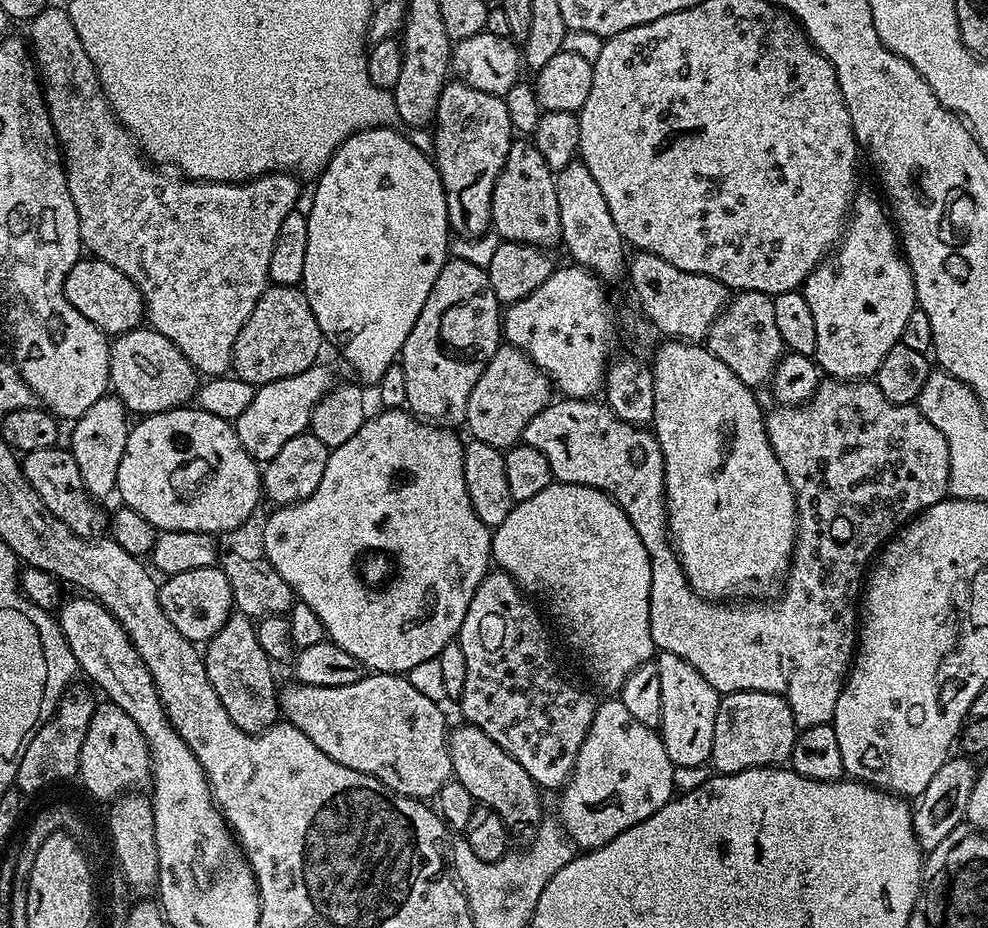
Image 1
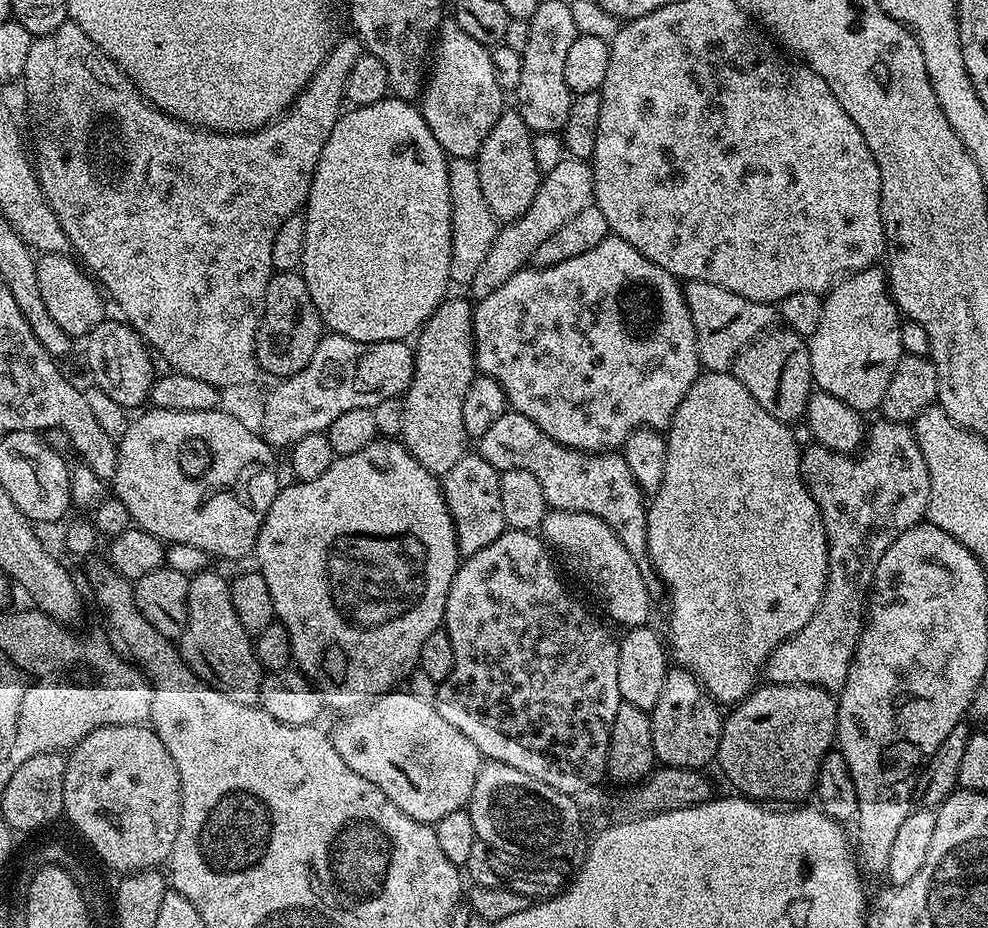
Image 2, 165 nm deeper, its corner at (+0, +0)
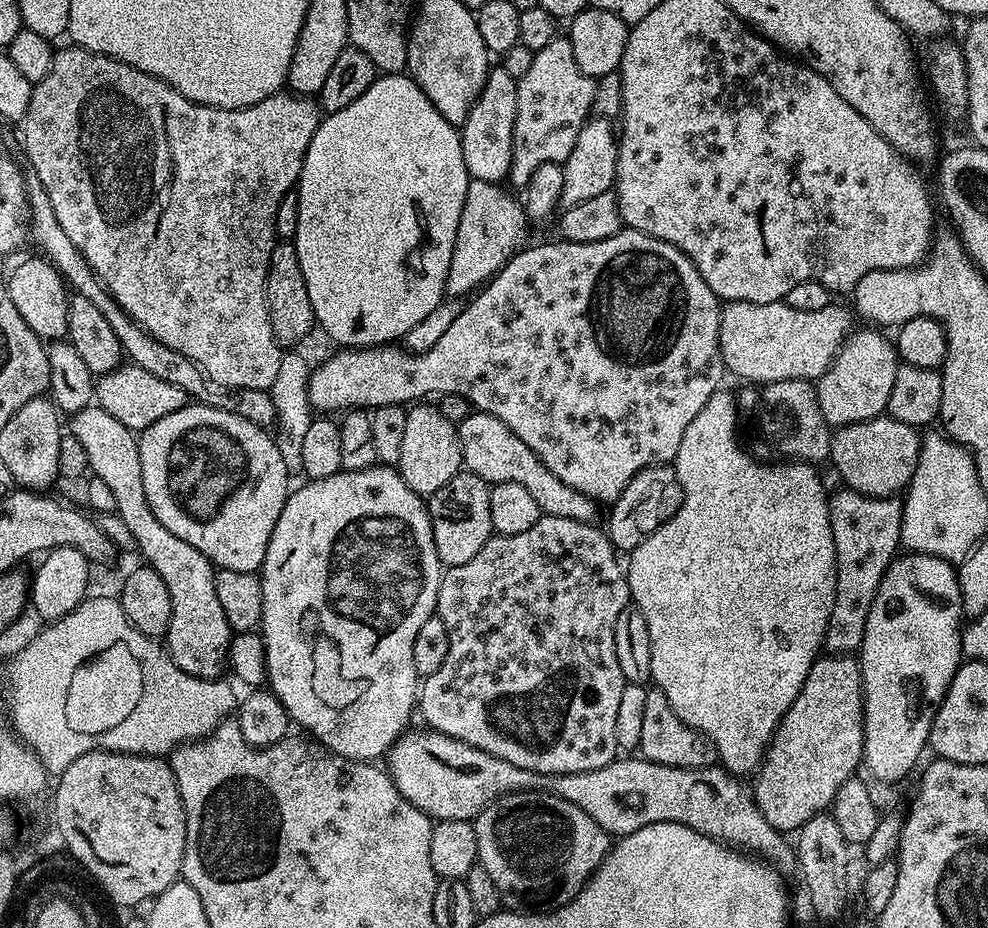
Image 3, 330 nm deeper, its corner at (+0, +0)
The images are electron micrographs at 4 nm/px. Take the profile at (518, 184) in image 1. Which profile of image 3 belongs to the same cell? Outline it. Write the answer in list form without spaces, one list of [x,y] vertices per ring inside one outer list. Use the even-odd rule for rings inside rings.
[[[502,66],[488,69],[485,85],[472,101],[468,116],[459,129],[462,142],[462,162],[466,162],[469,177],[482,182],[500,184],[507,181],[514,154],[514,118],[518,118],[516,81]]]

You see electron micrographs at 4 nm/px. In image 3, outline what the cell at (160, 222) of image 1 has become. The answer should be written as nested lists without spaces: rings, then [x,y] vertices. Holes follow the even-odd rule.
[[[67,47],[62,49],[61,52],[59,49],[53,55],[52,65],[46,74],[46,78],[42,78],[42,82],[34,85],[32,97],[30,98],[30,106],[26,110],[22,121],[22,127],[24,127],[24,156],[28,159],[29,166],[32,167],[30,169],[31,175],[36,176],[38,182],[42,182],[42,190],[46,190],[46,198],[50,198],[50,206],[54,206],[54,214],[58,218],[58,226],[62,226],[62,230],[66,230],[70,242],[74,242],[74,246],[78,246],[78,250],[86,258],[86,262],[94,270],[96,277],[104,283],[104,289],[118,302],[118,306],[122,306],[125,314],[130,319],[136,321],[137,324],[143,326],[151,336],[158,338],[158,342],[162,342],[162,346],[170,346],[170,350],[178,350],[178,354],[186,354],[186,358],[190,358],[190,362],[197,364],[204,371],[205,376],[209,376],[215,384],[220,384],[223,388],[271,389],[274,378],[278,378],[278,362],[282,355],[282,346],[274,338],[274,330],[270,326],[270,314],[268,313],[268,303],[266,302],[266,294],[264,293],[266,290],[268,267],[270,266],[270,254],[272,253],[272,247],[278,243],[276,215],[278,214],[278,206],[282,202],[282,198],[286,198],[286,194],[293,191],[300,183],[302,162],[306,158],[306,150],[310,146],[310,138],[314,138],[314,130],[318,130],[322,119],[322,109],[319,103],[307,96],[298,96],[287,90],[281,90],[274,93],[270,98],[266,98],[254,106],[246,106],[245,108],[215,108],[214,106],[206,106],[205,104],[195,104],[190,98],[178,94],[178,90],[174,90],[166,82],[162,82],[158,78],[154,78],[134,66],[124,64],[121,60],[115,60],[114,58],[103,56],[97,52],[91,52],[85,48]]]

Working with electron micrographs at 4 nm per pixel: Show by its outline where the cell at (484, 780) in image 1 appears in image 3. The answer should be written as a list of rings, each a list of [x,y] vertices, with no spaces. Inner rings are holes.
[[[510,792],[506,796],[497,796],[492,803],[487,804],[482,809],[474,823],[476,825],[476,837],[478,838],[478,863],[484,867],[486,874],[490,874],[494,886],[498,886],[501,901],[512,910],[540,910],[545,906],[569,904],[584,888],[587,880],[596,873],[597,866],[604,861],[610,847],[608,833],[602,830],[602,826],[598,826],[598,822],[594,822],[594,818],[590,818],[590,814],[586,814],[586,810],[578,810],[578,806],[574,806],[557,796],[551,796],[549,792]]]

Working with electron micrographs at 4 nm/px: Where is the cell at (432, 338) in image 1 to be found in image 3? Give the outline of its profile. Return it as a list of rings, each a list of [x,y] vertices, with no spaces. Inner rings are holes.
[[[420,402],[408,408],[406,431],[402,441],[402,454],[398,471],[401,478],[422,497],[433,496],[450,478],[462,471],[464,459],[460,449],[460,433],[457,425],[451,424],[432,402]]]

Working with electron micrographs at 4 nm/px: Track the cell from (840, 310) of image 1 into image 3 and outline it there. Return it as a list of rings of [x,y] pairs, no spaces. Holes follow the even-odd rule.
[[[853,331],[834,362],[815,381],[818,406],[829,426],[872,420],[887,409],[898,363],[896,345],[880,333],[883,331],[872,331],[876,332]]]

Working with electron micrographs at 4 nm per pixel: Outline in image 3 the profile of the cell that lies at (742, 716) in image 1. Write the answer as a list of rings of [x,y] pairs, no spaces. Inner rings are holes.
[[[852,654],[821,655],[810,666],[810,674],[806,674],[806,682],[802,682],[798,698],[794,698],[790,710],[786,710],[781,718],[768,743],[768,751],[764,753],[764,761],[755,773],[754,799],[758,810],[762,810],[762,818],[766,818],[766,822],[779,832],[795,833],[807,820],[831,809],[838,786],[857,775],[863,759],[864,691],[859,659]]]

